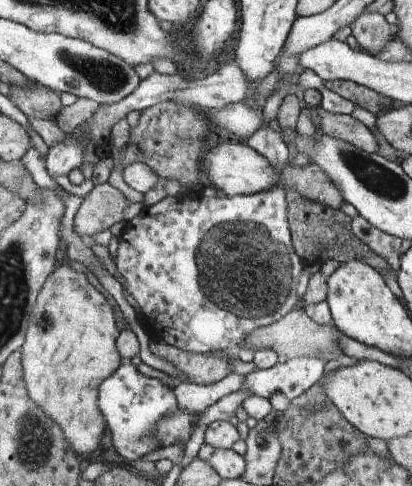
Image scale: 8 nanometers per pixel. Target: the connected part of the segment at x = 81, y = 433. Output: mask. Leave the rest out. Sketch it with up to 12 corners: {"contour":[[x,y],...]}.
{"contour":[[62,265],[20,349],[32,399],[78,454],[109,429],[126,362],[110,299]]}

